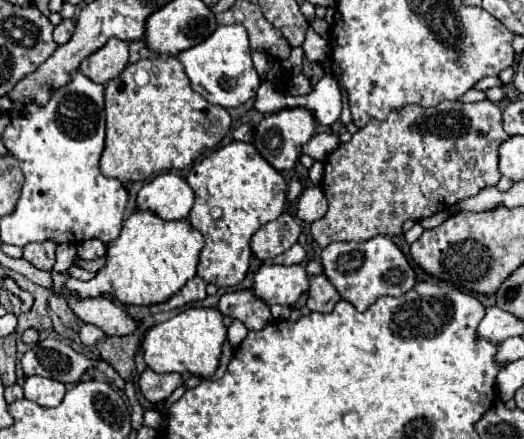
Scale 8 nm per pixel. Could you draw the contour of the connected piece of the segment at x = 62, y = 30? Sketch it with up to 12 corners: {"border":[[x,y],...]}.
{"border":[[61,19],[53,31],[57,45],[67,43],[75,31],[73,19]]}

